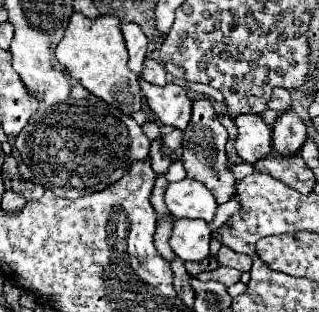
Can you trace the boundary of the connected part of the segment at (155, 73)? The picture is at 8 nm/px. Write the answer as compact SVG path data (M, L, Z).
M146 60L144 62L144 70L142 70L142 78L148 80L150 84L156 84L156 86L164 86L166 84L166 70L162 64L158 64L156 60Z

